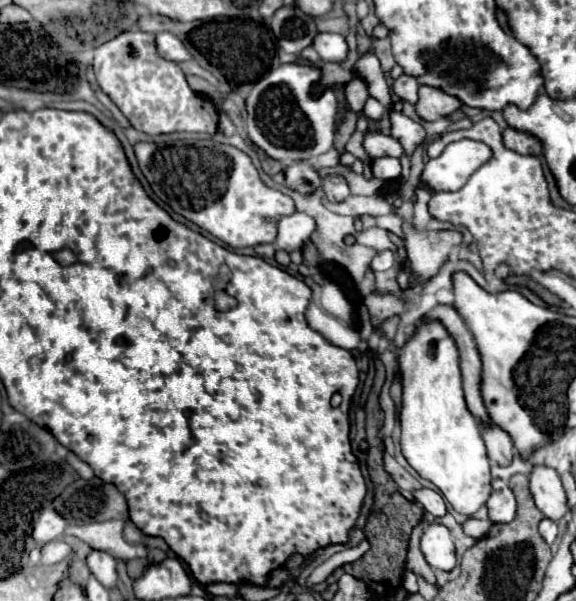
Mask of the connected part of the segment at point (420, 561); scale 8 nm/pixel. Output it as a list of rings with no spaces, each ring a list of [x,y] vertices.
[[[413,535],[411,541],[409,541],[409,553],[407,553],[407,563],[405,563],[405,567],[407,567],[409,571],[413,571],[415,575],[423,577],[427,583],[435,583],[435,573],[433,573],[433,569],[429,567],[429,563],[425,561],[425,557],[423,557],[423,553],[421,553],[421,549],[419,549],[419,541],[417,541],[415,535]]]

